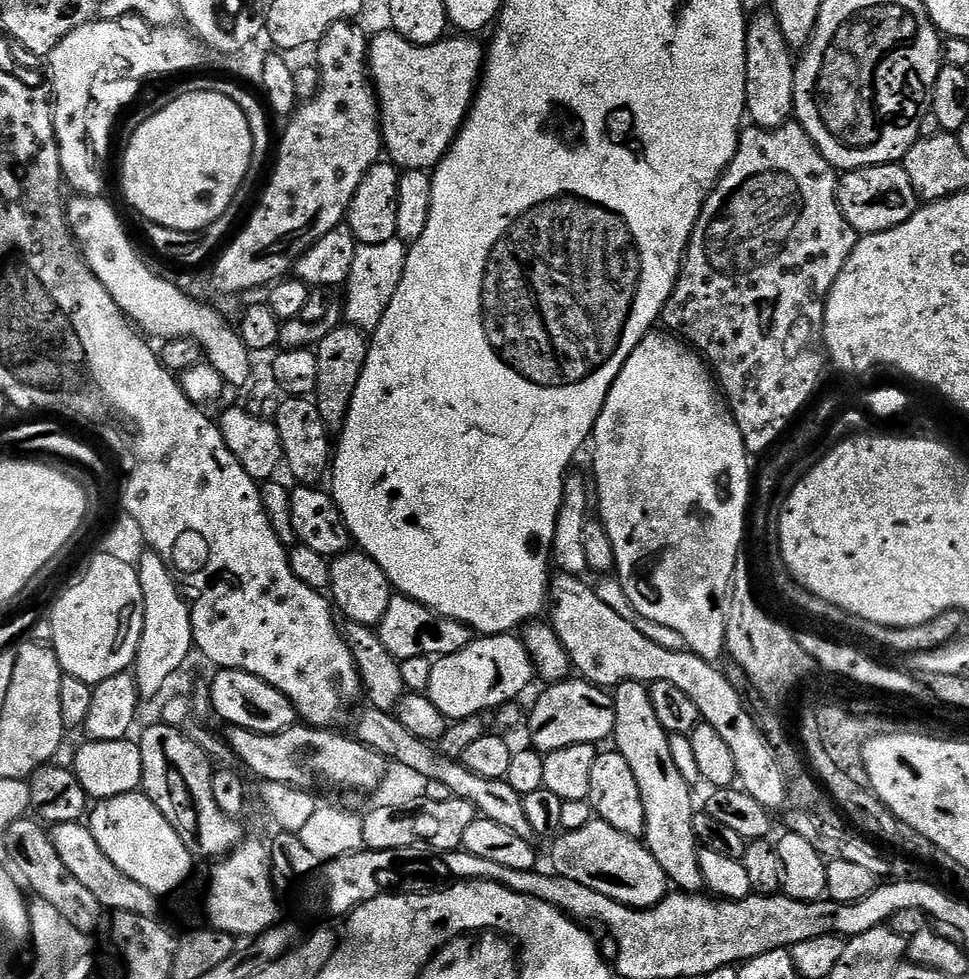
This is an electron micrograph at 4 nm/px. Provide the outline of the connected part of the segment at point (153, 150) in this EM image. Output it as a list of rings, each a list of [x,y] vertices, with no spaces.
[[[187,92],[177,96],[165,103],[148,120],[139,121],[135,125],[136,133],[128,140],[128,145],[124,148],[124,161],[120,164],[120,184],[124,187],[124,196],[128,199],[128,204],[136,212],[141,212],[149,221],[149,225],[158,228],[169,228],[175,232],[191,232],[199,234],[208,229],[223,212],[229,211],[233,206],[232,199],[240,192],[240,187],[244,184],[244,179],[248,176],[248,167],[252,164],[254,153],[252,151],[252,139],[250,138],[250,126],[246,122],[246,114],[230,98],[226,98],[217,92]]]

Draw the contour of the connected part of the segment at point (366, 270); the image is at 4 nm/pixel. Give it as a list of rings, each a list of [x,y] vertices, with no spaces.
[[[397,238],[390,239],[389,242],[357,245],[350,274],[344,283],[346,296],[342,298],[343,319],[351,327],[364,332],[375,331],[401,281],[407,249],[407,245]]]

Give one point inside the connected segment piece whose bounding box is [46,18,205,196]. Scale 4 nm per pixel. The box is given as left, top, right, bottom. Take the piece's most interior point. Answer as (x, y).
(95, 69)

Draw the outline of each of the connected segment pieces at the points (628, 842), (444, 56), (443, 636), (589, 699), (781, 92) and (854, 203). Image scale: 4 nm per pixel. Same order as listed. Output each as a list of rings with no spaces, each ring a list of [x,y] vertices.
[[[590,818],[585,824],[583,824],[580,828],[574,828],[568,831],[565,831],[563,834],[557,835],[555,837],[554,843],[556,845],[552,848],[552,864],[554,867],[555,875],[565,876],[566,878],[570,878],[574,882],[578,882],[582,886],[590,886],[590,890],[594,890],[598,894],[606,894],[610,897],[611,900],[617,900],[619,904],[627,904],[630,908],[651,908],[648,900],[655,900],[657,903],[659,902],[656,899],[656,892],[660,892],[660,880],[652,880],[652,876],[656,876],[656,868],[652,868],[652,860],[648,860],[648,855],[651,854],[651,851],[647,847],[647,845],[642,842],[639,848],[636,848],[637,844],[640,843],[640,840],[637,840],[635,844],[632,844],[633,840],[635,840],[635,836],[631,836],[628,833],[622,833],[620,830],[616,830],[614,826],[609,824],[604,820],[599,818]]]
[[[385,30],[370,40],[368,50],[368,71],[376,91],[378,117],[382,133],[382,148],[387,159],[397,169],[435,169],[440,159],[448,153],[449,146],[456,140],[457,133],[464,125],[473,95],[484,67],[486,55],[482,44],[476,38],[445,38],[430,46],[417,46],[406,42],[397,32]]]
[[[399,594],[393,595],[390,606],[386,606],[386,614],[380,619],[378,625],[378,635],[382,646],[396,661],[419,656],[439,658],[458,654],[458,650],[471,644],[474,639],[472,629],[467,628],[462,622],[439,616],[425,604],[420,604],[417,600],[411,600],[410,597]]]
[[[569,678],[552,682],[536,700],[532,713],[527,713],[526,728],[531,747],[541,754],[562,750],[566,746],[579,744],[599,745],[616,730],[616,705],[605,689],[588,683],[583,678]]]
[[[760,10],[753,16],[756,17],[748,20],[746,38],[746,102],[744,103],[746,116],[755,127],[781,128],[789,123],[794,112],[792,103],[796,64],[774,13],[771,10]]]
[[[903,163],[875,164],[869,168],[854,168],[839,177],[836,198],[846,222],[858,234],[872,236],[894,226],[902,226],[916,213],[918,197],[914,186],[910,186],[910,174],[906,174]]]

